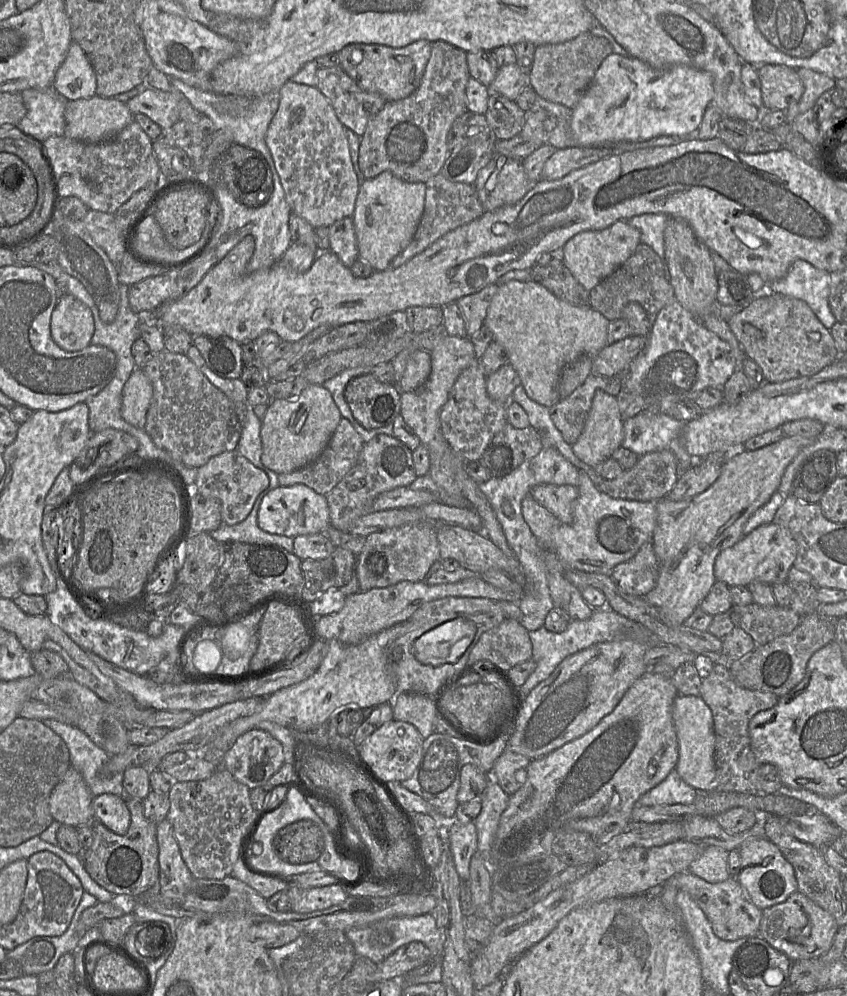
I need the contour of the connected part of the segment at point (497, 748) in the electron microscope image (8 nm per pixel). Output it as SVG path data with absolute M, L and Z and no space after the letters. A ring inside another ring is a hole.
M503 731L497 739L487 745L476 744L461 737L433 733L425 738L422 757L413 776L401 785L422 797L439 818L439 823L454 819L458 807L457 794L460 788L460 771L466 764L472 764L484 773L489 773L496 759L506 750L510 731Z

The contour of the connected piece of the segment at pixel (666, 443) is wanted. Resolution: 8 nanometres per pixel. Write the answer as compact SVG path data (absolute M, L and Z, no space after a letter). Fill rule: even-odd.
M644 409L624 421L624 439L621 445L640 457L650 452L671 451L677 459L680 476L696 460L686 451L682 442L684 424L659 410Z

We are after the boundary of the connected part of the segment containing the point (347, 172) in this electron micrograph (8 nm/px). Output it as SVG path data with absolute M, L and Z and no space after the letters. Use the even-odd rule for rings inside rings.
M290 80L278 90L278 95L278 109L269 124L265 141L272 154L291 212L314 228L330 227L337 220L352 217L360 183L353 168L345 127L336 116L331 103L317 87Z

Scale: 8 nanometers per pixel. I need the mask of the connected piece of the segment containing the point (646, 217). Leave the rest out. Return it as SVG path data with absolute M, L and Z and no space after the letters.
M645 213L627 220L640 231L640 244L623 264L589 292L590 306L608 321L621 318L623 308L630 302L637 302L645 309L652 328L661 309L675 300L665 260L664 230L668 218L664 214Z

